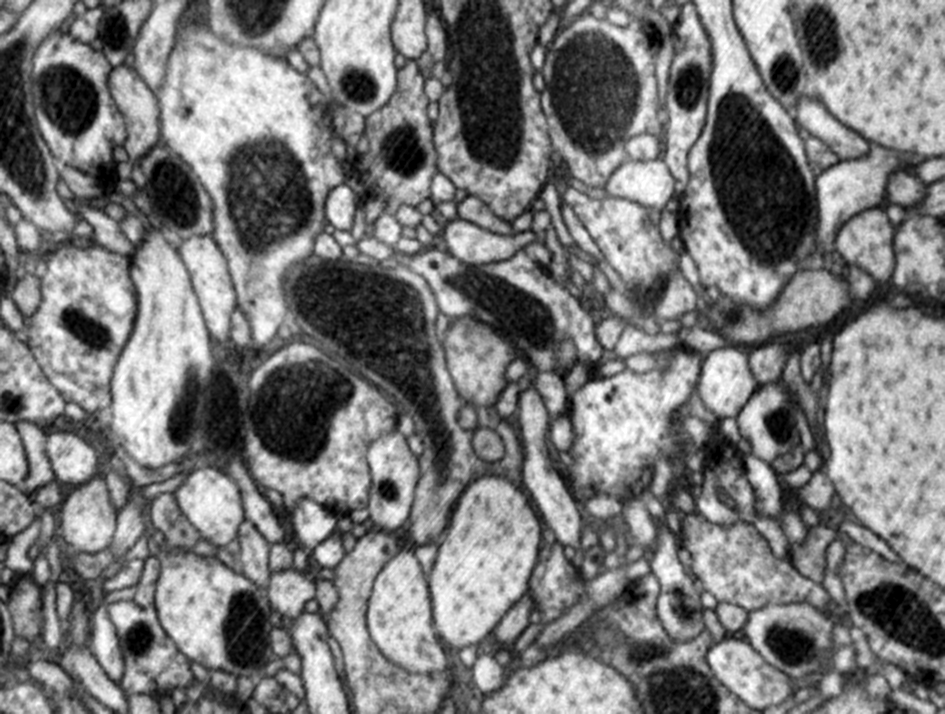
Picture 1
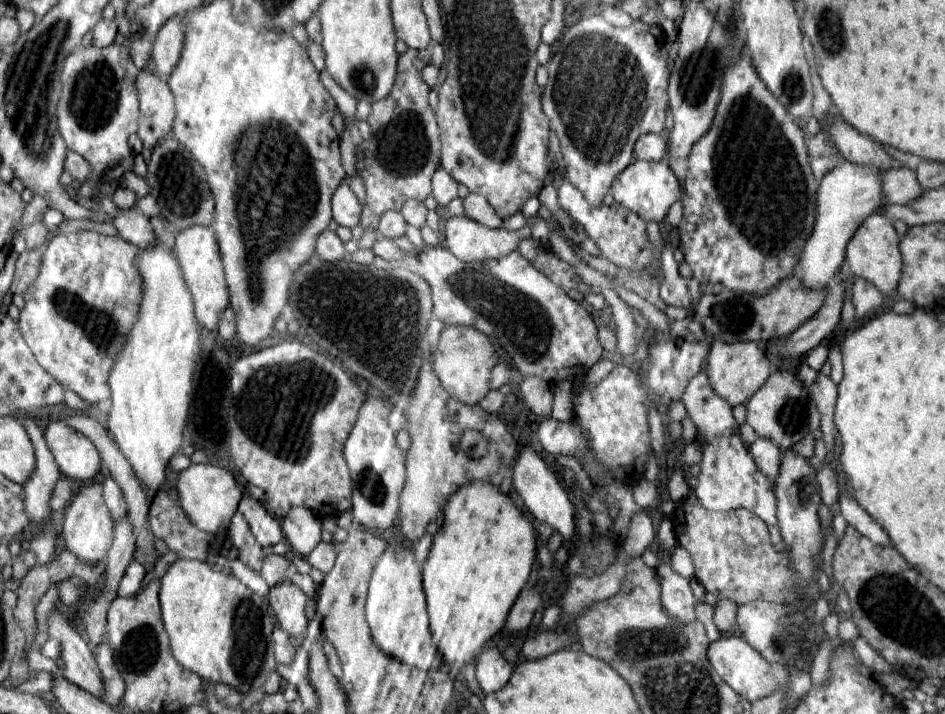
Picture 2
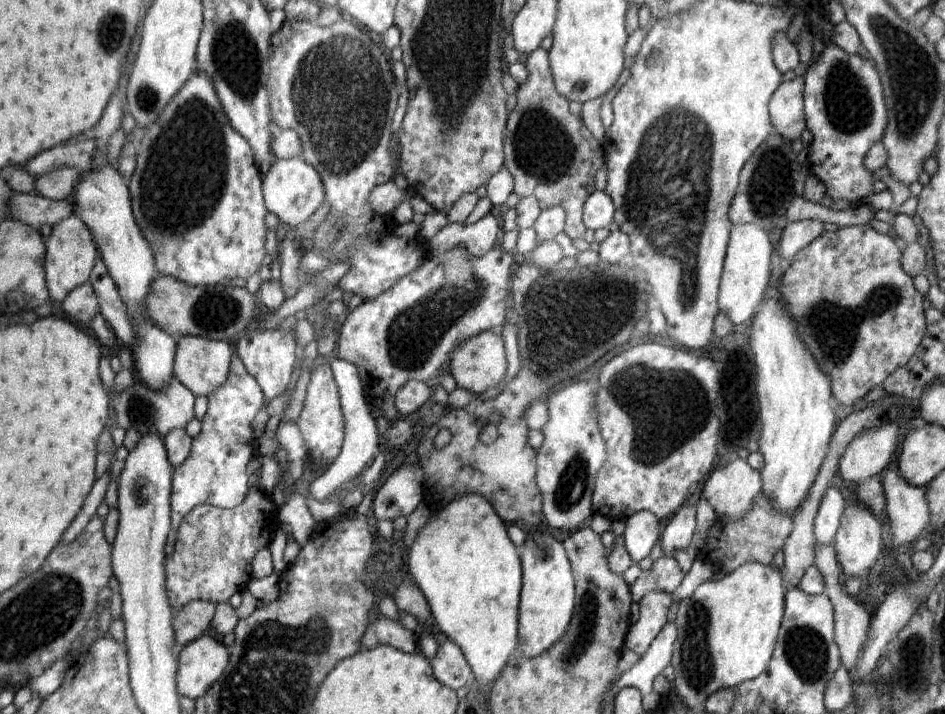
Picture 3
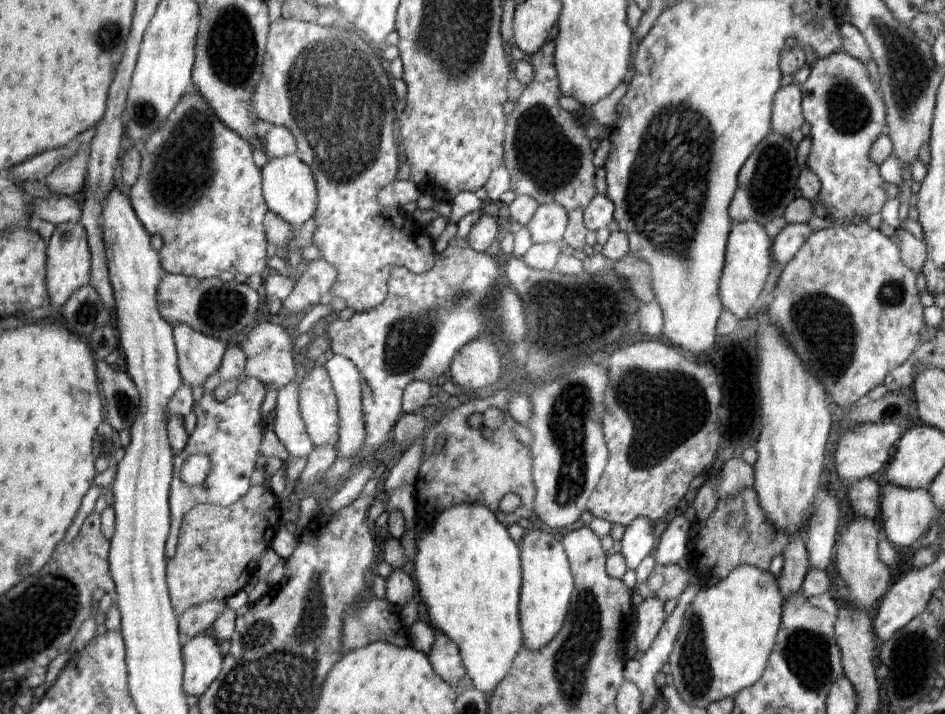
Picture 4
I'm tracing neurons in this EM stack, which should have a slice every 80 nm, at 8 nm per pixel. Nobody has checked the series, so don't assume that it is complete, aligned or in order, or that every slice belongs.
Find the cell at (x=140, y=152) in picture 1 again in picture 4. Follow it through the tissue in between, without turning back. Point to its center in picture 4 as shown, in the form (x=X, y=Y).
(x=785, y=117)

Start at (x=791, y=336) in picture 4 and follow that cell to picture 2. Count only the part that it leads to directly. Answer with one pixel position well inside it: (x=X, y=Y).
(x=76, y=317)

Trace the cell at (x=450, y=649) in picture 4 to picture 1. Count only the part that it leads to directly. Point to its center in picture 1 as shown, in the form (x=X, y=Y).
(x=489, y=677)

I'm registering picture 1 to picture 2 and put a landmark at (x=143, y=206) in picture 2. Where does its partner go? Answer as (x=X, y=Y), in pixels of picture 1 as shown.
(x=140, y=217)

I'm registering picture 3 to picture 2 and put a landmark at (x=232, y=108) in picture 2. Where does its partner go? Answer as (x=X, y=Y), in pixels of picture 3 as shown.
(x=712, y=108)

